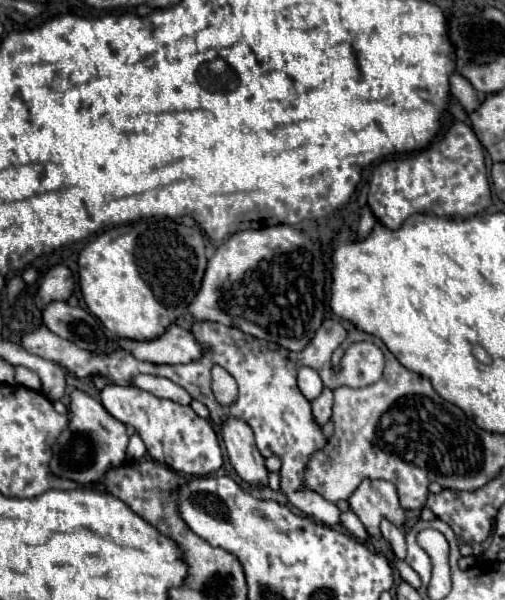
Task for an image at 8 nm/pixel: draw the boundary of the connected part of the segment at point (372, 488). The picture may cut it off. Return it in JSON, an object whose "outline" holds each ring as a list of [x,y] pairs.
{"outline":[[[364,479],[360,487],[348,497],[350,509],[360,517],[370,535],[380,535],[380,519],[388,517],[394,525],[402,527],[404,509],[398,503],[396,487],[388,481]]]}

